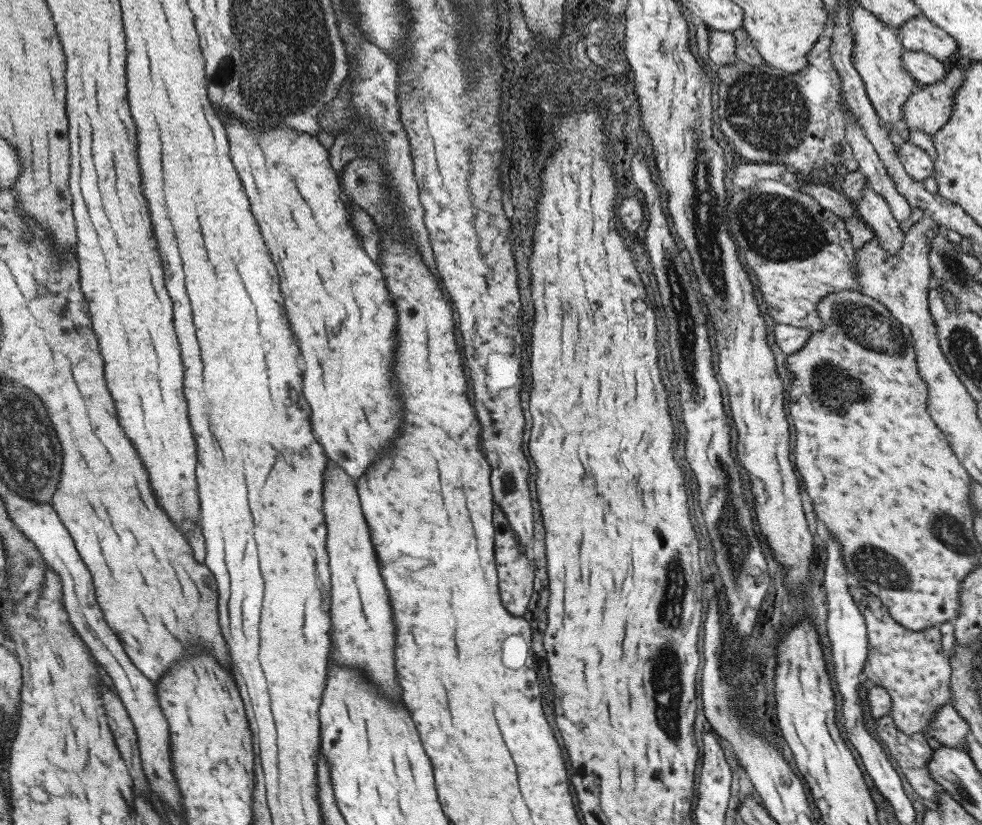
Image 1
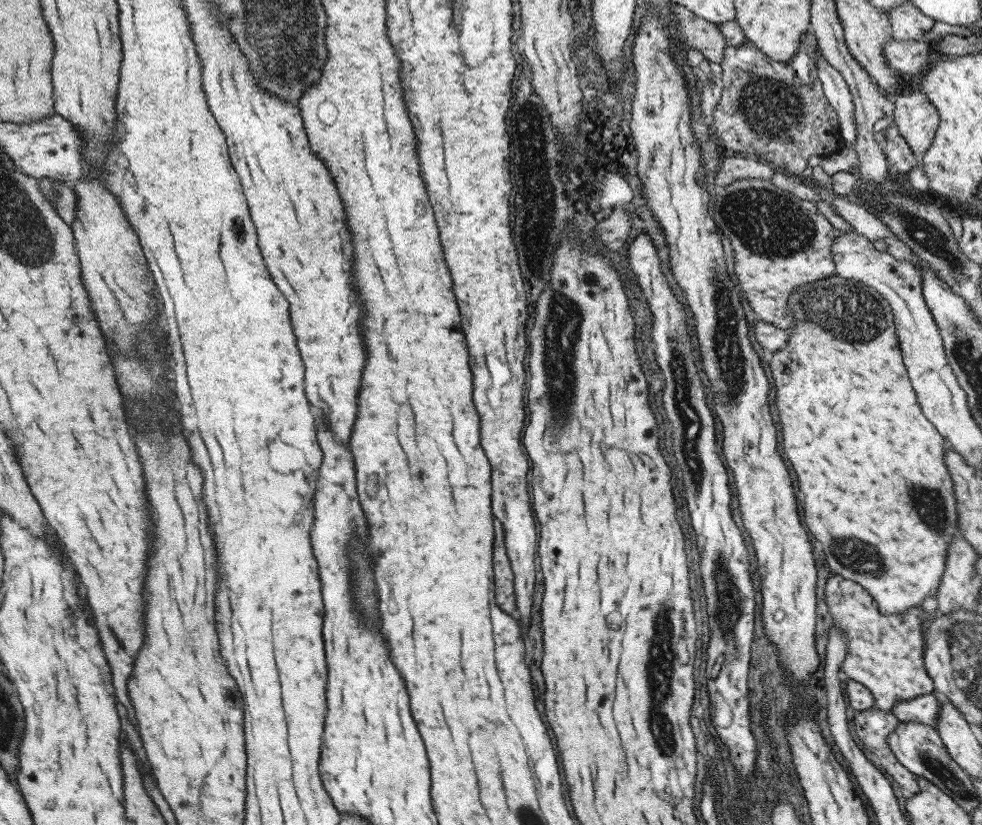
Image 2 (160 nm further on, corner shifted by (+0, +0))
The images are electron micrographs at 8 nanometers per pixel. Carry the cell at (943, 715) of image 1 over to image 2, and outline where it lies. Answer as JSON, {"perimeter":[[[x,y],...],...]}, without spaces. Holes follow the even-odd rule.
{"perimeter":[[[935,693],[928,695],[919,695],[908,701],[899,701],[896,705],[892,706],[890,712],[901,722],[917,722],[923,726],[935,728],[937,726],[937,715],[939,699]]]}

